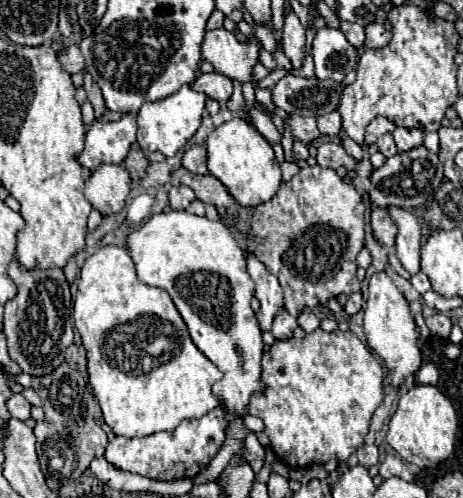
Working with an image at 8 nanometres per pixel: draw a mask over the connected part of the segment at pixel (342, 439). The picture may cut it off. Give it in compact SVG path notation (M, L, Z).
M317 328L311 334L305 334L303 340L297 338L289 338L289 340L275 340L273 346L269 348L269 352L263 354L263 372L261 372L261 382L265 384L263 392L257 392L257 396L253 396L253 400L249 402L249 414L259 416L265 424L265 434L271 440L271 448L277 454L277 458L287 464L289 468L305 468L309 464L325 464L327 460L339 460L345 462L349 460L349 456L363 444L367 432L369 432L369 420L375 412L375 408L381 404L383 400L383 366L373 358L373 354L369 352L369 348L353 334L353 332L341 332L341 330L333 330L333 332L325 332L321 328Z

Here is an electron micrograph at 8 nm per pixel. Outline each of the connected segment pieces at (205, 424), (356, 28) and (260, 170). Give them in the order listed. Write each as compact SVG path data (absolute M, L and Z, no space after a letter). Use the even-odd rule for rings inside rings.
M217 406L201 418L183 420L173 432L155 432L145 438L115 436L105 450L107 462L115 468L153 480L195 478L217 456L225 440L225 408Z
M341 22L341 32L345 32L347 40L359 50L365 42L365 32L363 32L363 26L359 24L353 24L353 22Z
M233 118L229 122L223 122L209 134L205 148L207 148L209 172L227 186L229 194L241 206L257 206L261 202L267 202L279 190L281 168L275 158L275 152L249 120Z

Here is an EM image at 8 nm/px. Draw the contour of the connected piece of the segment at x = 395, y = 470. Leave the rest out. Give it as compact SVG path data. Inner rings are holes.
M387 454L387 456L385 456L385 460L381 462L381 470L379 470L379 474L381 474L381 478L399 476L399 478L403 478L403 480L407 480L407 482L413 480L413 474L409 472L407 464L405 464L401 458L393 456L393 454Z

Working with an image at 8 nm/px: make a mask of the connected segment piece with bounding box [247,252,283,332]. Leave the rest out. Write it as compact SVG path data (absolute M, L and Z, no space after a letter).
M247 252L247 272L255 282L255 296L261 302L261 310L257 314L259 326L263 332L271 330L273 318L277 310L283 306L283 292L279 280L255 258L253 252Z

